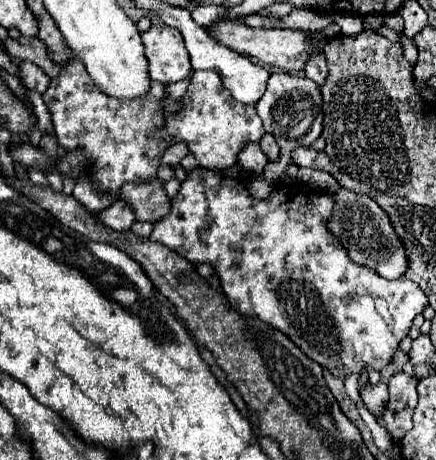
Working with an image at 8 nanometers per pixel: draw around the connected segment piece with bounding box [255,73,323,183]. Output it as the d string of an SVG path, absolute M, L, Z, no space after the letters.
M273 73L267 83L267 91L257 101L257 115L263 121L263 127L267 133L275 135L281 151L277 161L269 161L265 165L265 179L269 183L277 183L281 175L285 173L287 165L291 163L291 153L297 147L309 147L319 135L321 135L321 123L323 123L323 111L321 111L321 93L315 81L309 81L309 77L291 75L291 73Z

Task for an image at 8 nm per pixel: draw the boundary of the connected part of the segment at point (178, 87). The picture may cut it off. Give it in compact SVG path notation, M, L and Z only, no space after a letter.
M191 77L181 80L177 83L169 84L165 87L168 96L173 100L180 99L186 92L190 83Z

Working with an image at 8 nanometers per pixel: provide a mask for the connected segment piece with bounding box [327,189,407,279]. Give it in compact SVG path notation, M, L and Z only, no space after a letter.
M339 189L337 197L335 197L333 215L327 225L329 225L331 233L339 237L339 241L349 251L349 257L355 263L377 271L385 279L403 277L403 273L407 269L403 245L401 245L395 229L391 227L387 213L371 197L357 195L349 189Z

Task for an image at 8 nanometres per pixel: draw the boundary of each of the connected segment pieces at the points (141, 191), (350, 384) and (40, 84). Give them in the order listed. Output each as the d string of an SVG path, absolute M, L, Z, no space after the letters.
M159 177L139 183L125 183L121 187L121 193L117 193L117 199L125 199L129 201L129 205L133 205L137 221L157 223L161 221L161 217L167 217L171 209L171 199L165 191L165 181Z
M353 373L351 375L347 375L347 377L345 377L345 379L343 380L348 396L356 404L361 402L361 398L358 391L359 379L360 376Z
M29 61L19 65L19 77L27 89L35 89L39 93L45 93L49 87L49 81L51 81L51 77L47 73L43 73L41 67L37 67L35 63L29 63Z

